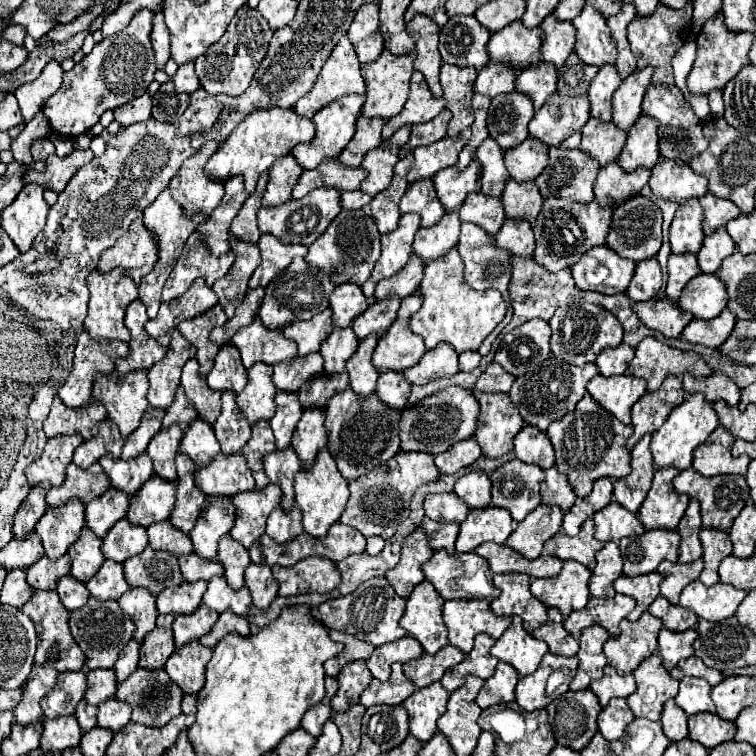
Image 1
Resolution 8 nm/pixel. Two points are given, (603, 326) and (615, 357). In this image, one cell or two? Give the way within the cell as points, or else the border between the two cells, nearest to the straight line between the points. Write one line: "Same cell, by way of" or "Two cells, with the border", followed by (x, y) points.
Two cells, with the border (595, 363), (596, 358), (600, 355), (600, 352), (602, 352), (602, 350), (605, 350), (606, 348), (617, 348), (623, 341)

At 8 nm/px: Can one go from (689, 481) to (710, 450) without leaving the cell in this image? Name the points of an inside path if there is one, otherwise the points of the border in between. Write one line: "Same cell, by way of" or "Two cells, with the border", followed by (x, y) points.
Two cells, with the border (693, 469), (696, 470), (696, 472), (699, 472), (699, 475), (707, 477), (719, 476), (722, 474), (745, 475)

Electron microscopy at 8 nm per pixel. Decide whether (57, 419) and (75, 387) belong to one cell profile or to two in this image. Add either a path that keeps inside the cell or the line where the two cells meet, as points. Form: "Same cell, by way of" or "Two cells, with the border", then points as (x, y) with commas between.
Two cells, with the border (58, 395), (62, 399), (62, 402), (64, 402), (64, 404), (68, 406), (68, 408), (86, 407), (91, 402), (91, 399)

